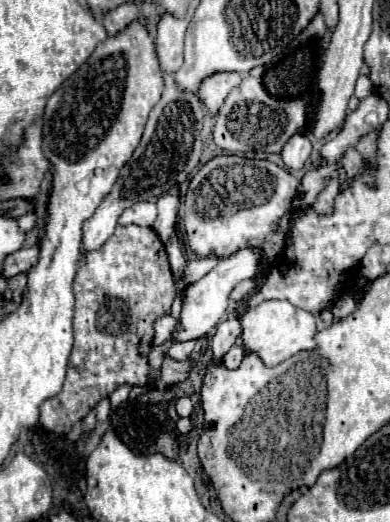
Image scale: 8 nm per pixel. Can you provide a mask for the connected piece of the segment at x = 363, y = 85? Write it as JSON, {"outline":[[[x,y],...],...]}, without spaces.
{"outline":[[[361,74],[361,76],[357,78],[355,96],[361,100],[361,98],[365,98],[365,96],[369,96],[369,94],[373,94],[373,84],[371,84],[371,80],[369,80],[367,74]]]}

